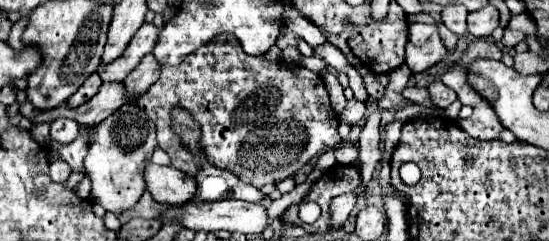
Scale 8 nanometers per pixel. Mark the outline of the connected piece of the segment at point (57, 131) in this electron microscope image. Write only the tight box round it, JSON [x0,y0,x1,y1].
[50,117,78,143]

